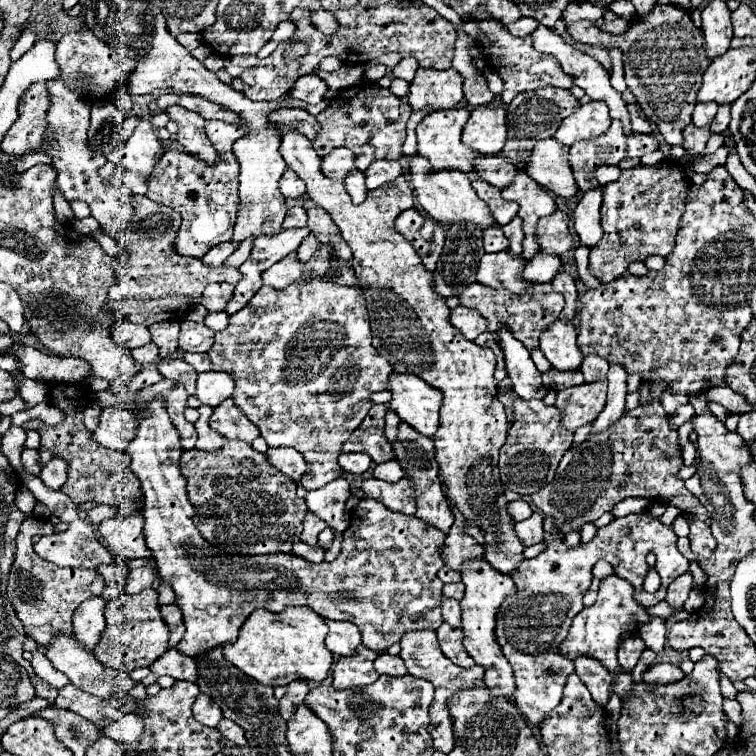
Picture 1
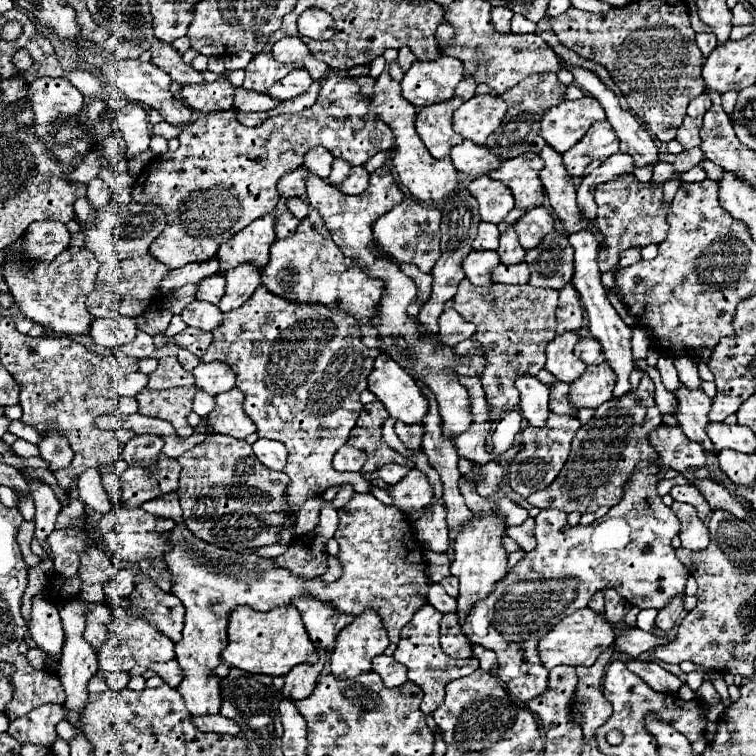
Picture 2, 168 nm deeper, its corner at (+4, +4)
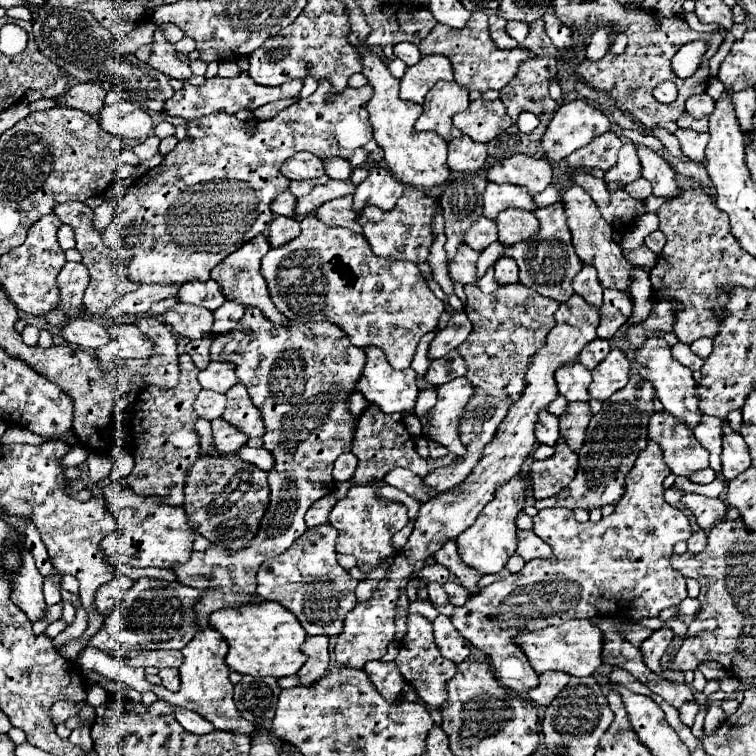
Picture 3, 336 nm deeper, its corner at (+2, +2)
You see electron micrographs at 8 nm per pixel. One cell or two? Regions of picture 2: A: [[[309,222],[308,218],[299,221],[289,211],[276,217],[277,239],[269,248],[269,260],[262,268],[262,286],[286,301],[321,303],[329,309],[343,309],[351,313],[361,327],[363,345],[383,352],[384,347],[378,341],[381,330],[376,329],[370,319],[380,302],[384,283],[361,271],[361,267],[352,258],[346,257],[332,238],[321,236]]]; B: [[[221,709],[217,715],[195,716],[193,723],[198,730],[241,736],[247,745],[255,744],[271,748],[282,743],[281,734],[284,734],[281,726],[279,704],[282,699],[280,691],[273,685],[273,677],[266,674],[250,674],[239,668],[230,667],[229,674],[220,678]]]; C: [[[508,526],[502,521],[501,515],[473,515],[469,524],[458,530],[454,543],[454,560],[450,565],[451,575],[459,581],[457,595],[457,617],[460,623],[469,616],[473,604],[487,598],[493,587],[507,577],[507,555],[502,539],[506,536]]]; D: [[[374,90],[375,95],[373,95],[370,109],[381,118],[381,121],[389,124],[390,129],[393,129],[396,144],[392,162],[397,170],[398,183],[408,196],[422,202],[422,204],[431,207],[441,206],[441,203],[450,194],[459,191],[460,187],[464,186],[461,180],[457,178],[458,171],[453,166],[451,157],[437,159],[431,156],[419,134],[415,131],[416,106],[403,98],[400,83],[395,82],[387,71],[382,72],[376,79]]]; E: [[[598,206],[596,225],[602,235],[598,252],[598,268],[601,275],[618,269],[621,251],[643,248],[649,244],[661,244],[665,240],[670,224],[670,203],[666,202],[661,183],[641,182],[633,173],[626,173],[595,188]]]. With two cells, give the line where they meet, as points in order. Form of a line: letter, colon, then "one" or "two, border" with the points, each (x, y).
A: two, border (300, 221), (295, 231), (289, 237), (277, 239)
B: two, border (219, 714), (221, 713), (232, 719), (238, 725), (240, 735)
C: one
D: one
E: one

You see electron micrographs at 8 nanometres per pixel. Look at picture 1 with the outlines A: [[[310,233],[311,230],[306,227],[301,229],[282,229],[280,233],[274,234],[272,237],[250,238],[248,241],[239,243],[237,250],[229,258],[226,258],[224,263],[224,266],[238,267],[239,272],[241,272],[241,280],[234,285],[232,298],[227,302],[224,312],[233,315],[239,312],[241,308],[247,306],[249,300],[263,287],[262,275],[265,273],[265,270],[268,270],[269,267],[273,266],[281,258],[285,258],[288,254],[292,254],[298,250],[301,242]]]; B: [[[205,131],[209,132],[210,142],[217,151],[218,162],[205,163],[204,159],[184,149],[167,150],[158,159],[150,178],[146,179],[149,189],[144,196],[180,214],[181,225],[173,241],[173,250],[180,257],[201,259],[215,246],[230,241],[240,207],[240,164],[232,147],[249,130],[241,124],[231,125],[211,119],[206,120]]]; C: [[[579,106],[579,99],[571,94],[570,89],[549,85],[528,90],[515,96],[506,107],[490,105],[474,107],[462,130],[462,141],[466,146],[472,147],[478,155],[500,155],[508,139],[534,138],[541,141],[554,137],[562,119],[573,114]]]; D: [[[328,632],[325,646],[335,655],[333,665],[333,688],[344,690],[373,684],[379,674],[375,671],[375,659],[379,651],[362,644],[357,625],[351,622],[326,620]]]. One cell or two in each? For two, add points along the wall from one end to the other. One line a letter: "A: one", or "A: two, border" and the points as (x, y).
A: two, border (256, 238), (252, 242), (248, 255), (237, 266)
B: one
C: two, border (506, 107), (505, 124), (506, 136), (508, 138)
D: two, border (361, 642), (354, 649), (353, 653), (335, 658)

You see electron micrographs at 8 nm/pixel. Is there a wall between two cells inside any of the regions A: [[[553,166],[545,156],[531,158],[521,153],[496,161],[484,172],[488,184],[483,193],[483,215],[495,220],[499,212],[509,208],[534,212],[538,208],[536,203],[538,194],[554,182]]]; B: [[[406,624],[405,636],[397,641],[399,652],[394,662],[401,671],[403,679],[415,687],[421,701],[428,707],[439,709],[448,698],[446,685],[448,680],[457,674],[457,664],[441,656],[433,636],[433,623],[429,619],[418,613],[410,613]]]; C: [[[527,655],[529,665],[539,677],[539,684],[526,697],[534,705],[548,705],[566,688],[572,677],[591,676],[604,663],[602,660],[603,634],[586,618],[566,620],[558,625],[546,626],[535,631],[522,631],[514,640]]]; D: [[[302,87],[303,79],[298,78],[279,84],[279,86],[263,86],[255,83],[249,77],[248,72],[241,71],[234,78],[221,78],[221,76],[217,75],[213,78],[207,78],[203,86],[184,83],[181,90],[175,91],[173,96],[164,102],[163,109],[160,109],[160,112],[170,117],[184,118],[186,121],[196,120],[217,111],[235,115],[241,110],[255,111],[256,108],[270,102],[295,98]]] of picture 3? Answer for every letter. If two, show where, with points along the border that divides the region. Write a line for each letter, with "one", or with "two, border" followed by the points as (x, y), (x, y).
A: two, border (488, 182), (519, 184), (536, 197)
B: one
C: two, border (538, 675), (543, 671), (560, 670), (565, 671), (571, 677)
D: one

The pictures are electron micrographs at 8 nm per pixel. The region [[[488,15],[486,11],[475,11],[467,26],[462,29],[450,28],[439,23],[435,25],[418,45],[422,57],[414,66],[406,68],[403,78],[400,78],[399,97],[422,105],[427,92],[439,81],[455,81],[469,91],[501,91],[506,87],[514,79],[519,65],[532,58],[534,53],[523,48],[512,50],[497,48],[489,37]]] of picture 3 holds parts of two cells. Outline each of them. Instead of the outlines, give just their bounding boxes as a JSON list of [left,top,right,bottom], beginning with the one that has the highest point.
[[418,11,534,91],[399,55,454,105]]

